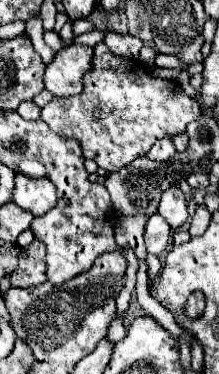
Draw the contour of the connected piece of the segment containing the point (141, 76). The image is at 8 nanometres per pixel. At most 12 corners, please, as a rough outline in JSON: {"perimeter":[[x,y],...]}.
{"perimeter":[[94,47],[84,89],[42,121],[114,173],[186,131],[200,103]]}

